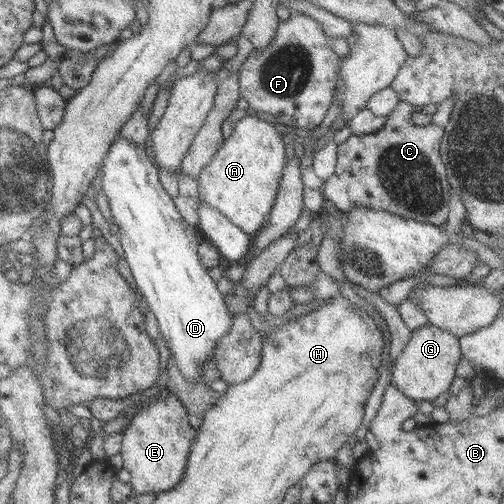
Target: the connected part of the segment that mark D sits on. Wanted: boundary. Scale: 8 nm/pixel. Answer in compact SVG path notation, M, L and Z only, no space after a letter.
M120 134L112 144L102 164L102 186L108 197L115 224L119 226L118 238L125 252L125 260L132 270L137 288L158 320L159 334L174 357L178 370L192 384L201 382L202 363L205 360L213 360L214 349L218 341L232 328L235 316L231 313L225 296L216 287L217 282L210 277L209 270L202 266L198 252L202 242L201 233L190 226L178 212L173 198L162 186L158 166L154 165L146 154L145 144L130 143Z

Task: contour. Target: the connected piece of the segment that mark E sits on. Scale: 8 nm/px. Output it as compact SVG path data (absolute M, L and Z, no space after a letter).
M174 394L160 397L151 405L139 411L123 431L121 451L124 468L130 472L130 486L133 494L160 494L168 492L184 478L188 466L188 453L197 430L189 423L187 408Z

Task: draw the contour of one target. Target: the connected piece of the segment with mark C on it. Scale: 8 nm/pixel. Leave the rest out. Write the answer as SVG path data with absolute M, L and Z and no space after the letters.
M399 102L396 108L391 112L390 117L387 118L387 124L382 129L379 129L376 133L366 134L365 136L352 134L346 142L337 146L337 165L335 174L324 181L321 191L324 193L325 198L333 202L334 206L336 206L340 212L346 213L357 206L365 206L366 208L372 208L374 210L391 212L405 219L418 220L418 222L435 224L438 226L444 226L444 223L447 222L449 217L449 188L451 184L448 182L446 165L441 159L440 152L440 143L442 142L442 138L444 138L446 130L445 128L436 127L436 125L432 124L430 124L430 126L415 126L411 121L414 111L415 107L412 104Z

